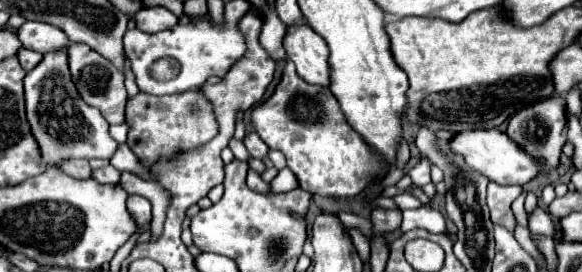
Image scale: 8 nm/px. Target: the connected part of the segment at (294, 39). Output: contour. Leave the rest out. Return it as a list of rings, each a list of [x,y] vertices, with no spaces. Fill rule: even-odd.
[[[307,24],[287,26],[283,48],[305,82],[329,86],[329,48],[317,32],[313,32]]]

